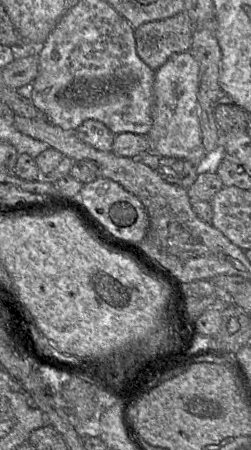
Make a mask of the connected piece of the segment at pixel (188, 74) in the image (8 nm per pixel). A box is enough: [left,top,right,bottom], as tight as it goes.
[147,52,205,164]

